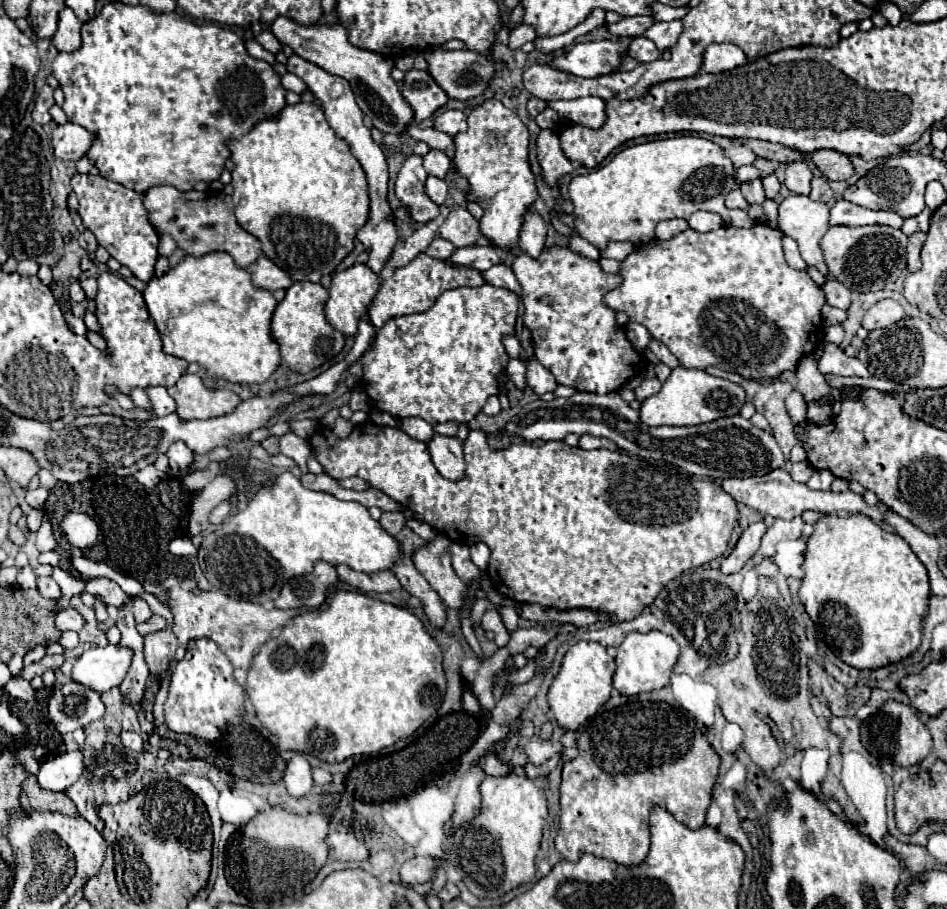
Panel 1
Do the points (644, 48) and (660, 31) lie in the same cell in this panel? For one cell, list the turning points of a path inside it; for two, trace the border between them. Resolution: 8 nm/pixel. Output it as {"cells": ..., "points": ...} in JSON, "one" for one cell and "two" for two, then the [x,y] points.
{"cells":"two","points":[[643,35],[649,38],[649,40],[652,40],[657,45],[657,48],[660,50],[661,53]]}

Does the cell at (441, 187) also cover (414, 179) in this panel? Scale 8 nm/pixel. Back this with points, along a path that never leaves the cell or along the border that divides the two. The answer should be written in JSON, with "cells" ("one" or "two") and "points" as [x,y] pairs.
{"cells":"two","points":[[428,176],[425,182],[425,192],[441,208]]}

